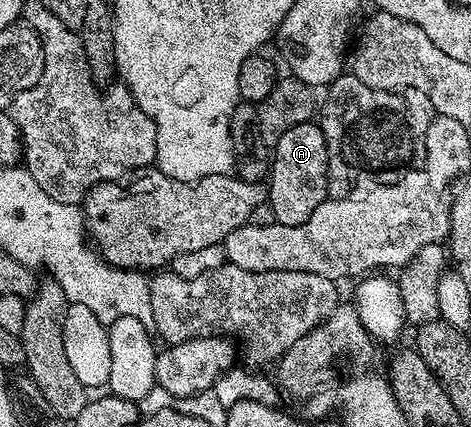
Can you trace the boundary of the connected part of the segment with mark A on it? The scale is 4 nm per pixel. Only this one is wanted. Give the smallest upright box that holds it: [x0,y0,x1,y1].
[266,121,328,227]

